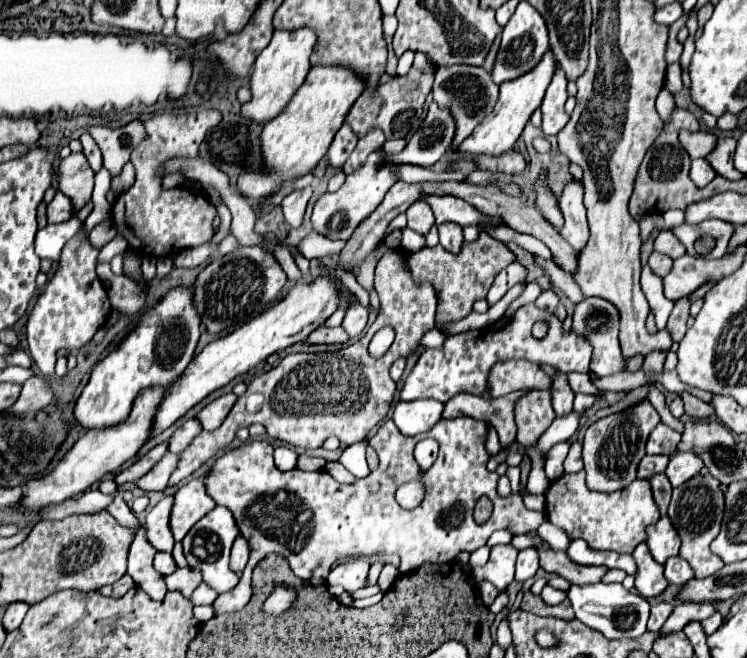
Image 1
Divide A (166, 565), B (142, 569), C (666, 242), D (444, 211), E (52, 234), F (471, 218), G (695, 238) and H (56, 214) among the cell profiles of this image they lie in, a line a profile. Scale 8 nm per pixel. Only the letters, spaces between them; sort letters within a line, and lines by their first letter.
A
B
C
D F
E
G
H

